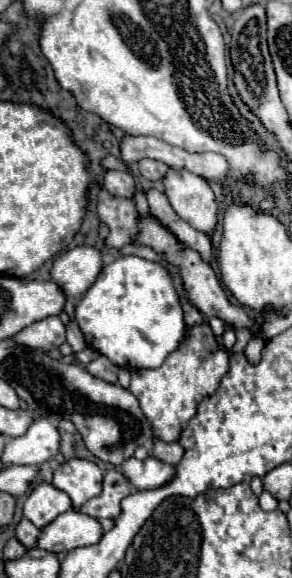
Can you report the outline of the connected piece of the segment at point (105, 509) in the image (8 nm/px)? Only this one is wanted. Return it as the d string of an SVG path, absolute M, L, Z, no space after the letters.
M111 469L105 473L103 479L103 491L101 495L89 499L85 505L81 505L81 513L91 515L91 517L101 517L101 519L113 519L119 515L121 507L121 499L127 497L129 493L133 493L135 487L131 487L127 483L127 479L123 477L123 473L119 469Z

